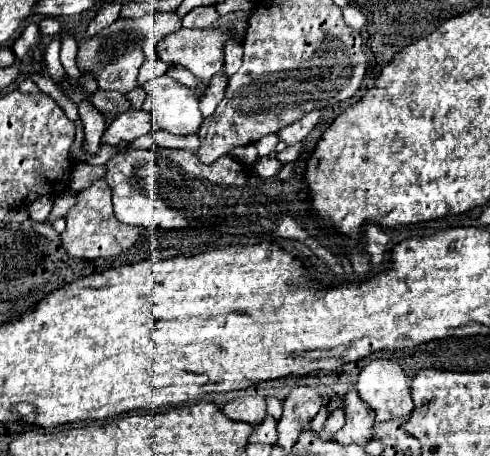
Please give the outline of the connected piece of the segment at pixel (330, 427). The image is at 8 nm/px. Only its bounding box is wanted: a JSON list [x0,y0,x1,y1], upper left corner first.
[320,407,346,439]

